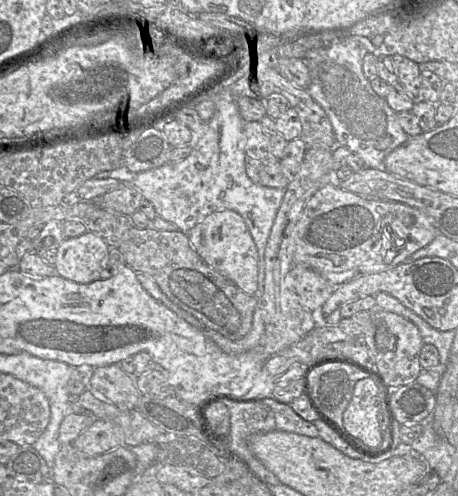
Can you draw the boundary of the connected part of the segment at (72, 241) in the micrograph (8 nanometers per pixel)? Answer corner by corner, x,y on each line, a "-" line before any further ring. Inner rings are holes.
85,234
66,238
56,249
57,275
72,282
88,284
101,279
107,266
110,246
98,235

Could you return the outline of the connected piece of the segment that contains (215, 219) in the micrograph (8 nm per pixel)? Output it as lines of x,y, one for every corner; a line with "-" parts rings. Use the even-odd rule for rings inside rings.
231,210
213,212
187,234
191,245
207,265
221,273
246,294
256,297
258,290
257,247
244,219
238,213

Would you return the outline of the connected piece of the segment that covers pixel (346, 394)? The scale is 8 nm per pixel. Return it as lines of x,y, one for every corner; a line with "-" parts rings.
329,363
309,375
311,396
318,408
343,427
343,413
349,405
356,382
369,377
365,372
342,363

